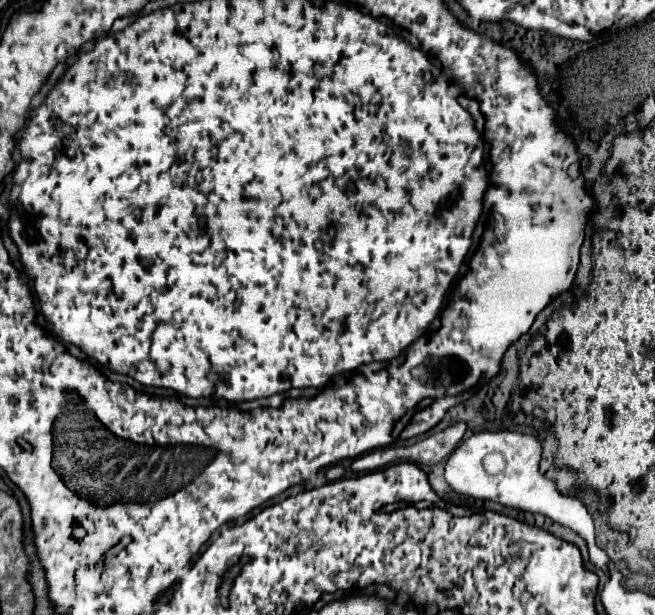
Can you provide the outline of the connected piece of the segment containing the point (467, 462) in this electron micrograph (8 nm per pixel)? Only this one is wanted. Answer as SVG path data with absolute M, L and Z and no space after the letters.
M478 432L462 440L454 452L446 458L444 478L458 494L466 494L478 500L494 500L502 506L520 508L526 512L542 514L560 522L562 526L578 532L590 552L590 562L602 570L610 568L610 556L594 542L594 524L586 506L574 496L564 496L558 492L556 482L544 478L538 470L542 454L542 444L536 436L520 432Z

